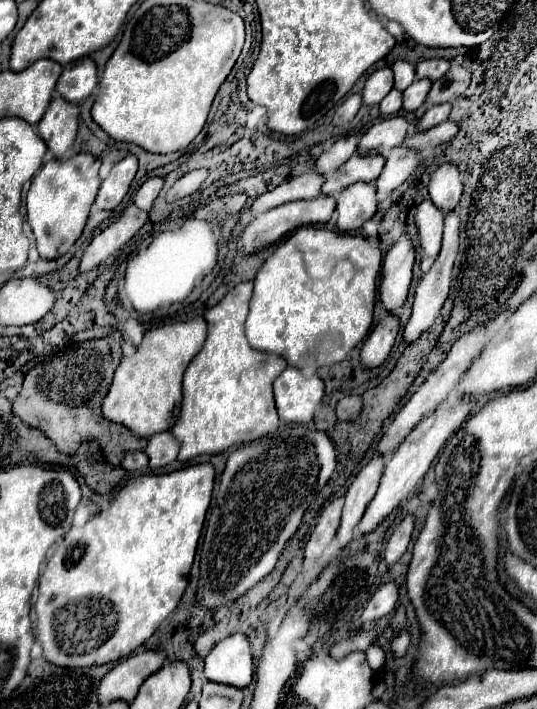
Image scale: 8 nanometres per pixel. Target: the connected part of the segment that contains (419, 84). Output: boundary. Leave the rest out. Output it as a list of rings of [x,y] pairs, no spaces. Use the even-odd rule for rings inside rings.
[[[416,79],[404,91],[404,109],[406,111],[416,111],[426,101],[426,95],[430,93],[430,87],[432,87],[430,79]]]

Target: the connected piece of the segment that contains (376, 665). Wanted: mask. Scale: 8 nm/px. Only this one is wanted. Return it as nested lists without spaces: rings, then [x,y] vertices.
[[[378,643],[370,645],[370,649],[366,651],[366,659],[368,659],[368,665],[370,665],[374,671],[382,669],[382,667],[384,667],[384,659],[386,659],[386,651],[384,651],[384,647],[378,645]]]

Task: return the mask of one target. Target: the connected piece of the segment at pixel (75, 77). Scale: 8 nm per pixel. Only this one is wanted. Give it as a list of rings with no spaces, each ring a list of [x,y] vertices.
[[[84,57],[64,67],[56,91],[70,103],[82,103],[86,97],[92,95],[96,83],[96,65],[90,57]]]

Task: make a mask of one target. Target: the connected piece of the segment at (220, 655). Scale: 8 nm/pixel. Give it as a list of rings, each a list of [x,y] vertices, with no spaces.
[[[234,633],[220,643],[204,659],[204,673],[210,681],[246,687],[254,677],[250,643],[244,633]]]

